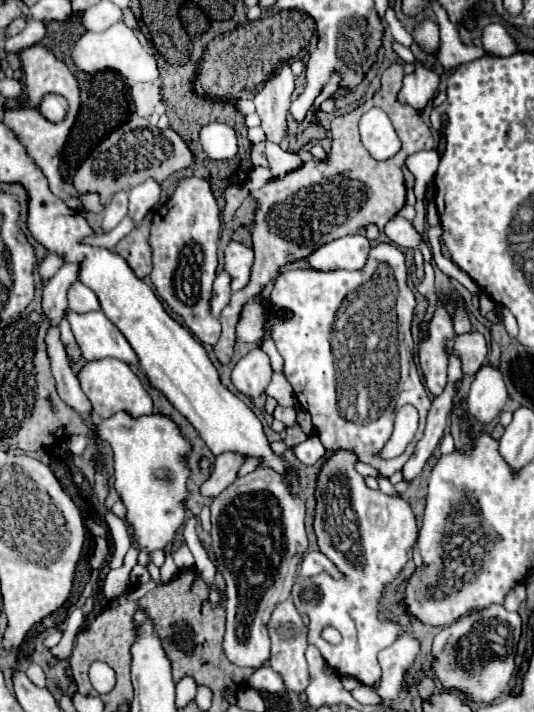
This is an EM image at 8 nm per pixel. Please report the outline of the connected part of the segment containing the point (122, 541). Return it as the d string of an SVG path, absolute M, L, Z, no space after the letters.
M106 514L106 522L108 522L112 538L114 538L114 558L110 562L110 568L116 568L116 566L122 564L122 558L130 548L130 536L128 536L126 526L124 526L124 522L120 518L116 518L112 514Z

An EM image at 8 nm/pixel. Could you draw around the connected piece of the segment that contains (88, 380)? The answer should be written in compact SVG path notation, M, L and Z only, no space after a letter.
M102 358L102 360L94 360L94 362L86 362L80 372L78 372L82 390L86 392L86 396L90 398L94 412L100 418L110 418L112 414L126 410L132 416L142 416L142 414L150 414L152 412L152 398L148 396L148 392L144 390L142 382L138 380L138 376L132 372L132 368L116 358Z

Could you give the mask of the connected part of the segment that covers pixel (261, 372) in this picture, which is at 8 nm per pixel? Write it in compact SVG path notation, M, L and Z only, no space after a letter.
M254 348L242 360L236 362L232 370L232 384L240 394L248 398L258 398L264 394L270 376L272 368L268 356L260 348Z

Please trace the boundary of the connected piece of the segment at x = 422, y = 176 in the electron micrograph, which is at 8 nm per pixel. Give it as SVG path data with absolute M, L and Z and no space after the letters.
M422 150L406 160L406 168L414 174L414 194L416 194L414 226L422 236L424 236L424 220L422 218L426 214L426 210L424 210L424 192L426 192L428 182L434 178L439 162L440 155L436 150Z

